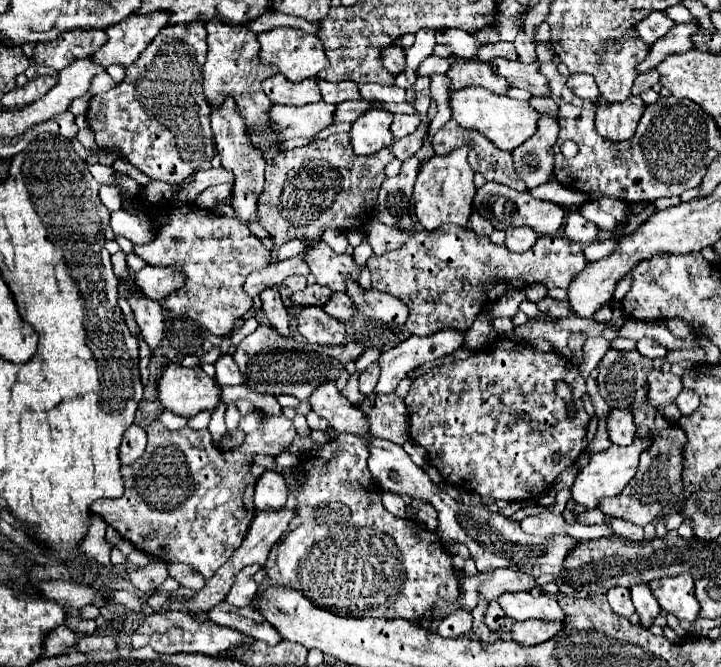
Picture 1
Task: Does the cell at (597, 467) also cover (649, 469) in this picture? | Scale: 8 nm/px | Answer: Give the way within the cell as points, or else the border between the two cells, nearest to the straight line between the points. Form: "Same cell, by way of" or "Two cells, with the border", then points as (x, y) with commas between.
Two cells, with the border (598, 509), (600, 502), (604, 498), (613, 498), (621, 494), (626, 484), (636, 475), (640, 454), (651, 442), (649, 438), (635, 440)

